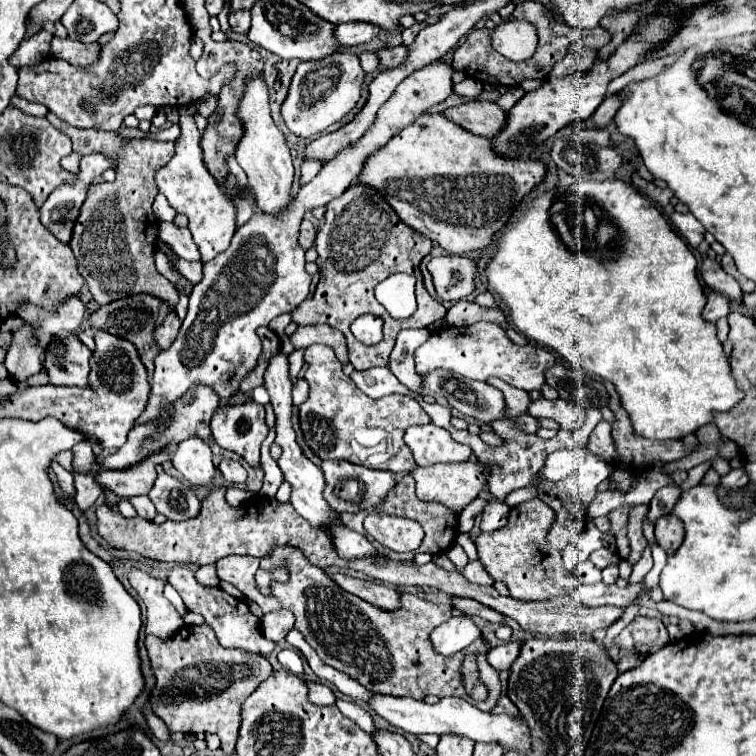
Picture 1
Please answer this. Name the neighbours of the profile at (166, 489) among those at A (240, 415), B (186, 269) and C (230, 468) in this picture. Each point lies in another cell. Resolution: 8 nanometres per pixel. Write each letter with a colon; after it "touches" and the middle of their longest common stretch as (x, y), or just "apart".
A: apart
B: apart
C: apart

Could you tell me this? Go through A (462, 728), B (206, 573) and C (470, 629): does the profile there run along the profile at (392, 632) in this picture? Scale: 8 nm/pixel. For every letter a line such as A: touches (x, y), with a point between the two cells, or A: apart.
A: touches (468, 701)
B: touches (216, 572)
C: touches (440, 652)

